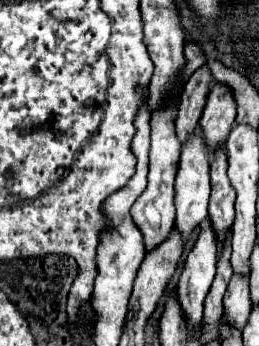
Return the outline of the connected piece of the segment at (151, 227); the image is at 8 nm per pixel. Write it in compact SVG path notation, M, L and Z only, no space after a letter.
M178 100L164 108L164 112L156 112L150 120L152 126L152 148L150 148L150 174L148 174L148 188L144 194L134 202L130 214L138 230L144 238L146 252L152 252L158 244L162 244L174 226L174 178L176 178L176 164L180 160L180 142L174 130L174 118L178 112Z

